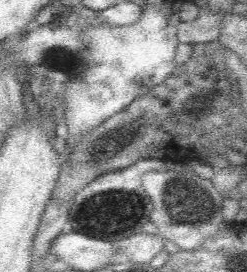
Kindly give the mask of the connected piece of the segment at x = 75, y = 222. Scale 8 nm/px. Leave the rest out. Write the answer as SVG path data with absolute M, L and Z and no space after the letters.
M139 160L129 168L107 172L95 178L91 184L87 184L87 188L83 188L83 192L79 192L71 202L73 206L69 210L69 216L71 216L69 222L73 226L73 232L81 232L85 236L111 240L111 242L127 240L133 234L143 234L141 228L145 222L151 220L151 212L155 208L143 188L143 176L151 170L163 172L167 168L161 160Z

